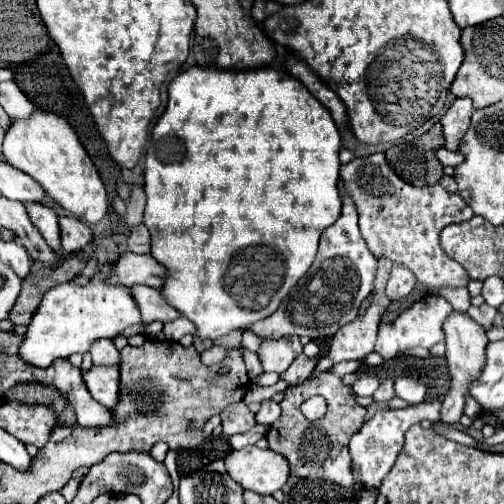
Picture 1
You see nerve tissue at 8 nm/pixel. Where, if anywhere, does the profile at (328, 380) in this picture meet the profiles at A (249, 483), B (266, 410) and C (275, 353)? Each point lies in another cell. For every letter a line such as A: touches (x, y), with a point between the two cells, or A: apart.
A: touches (283, 456)
B: touches (279, 415)
C: apart

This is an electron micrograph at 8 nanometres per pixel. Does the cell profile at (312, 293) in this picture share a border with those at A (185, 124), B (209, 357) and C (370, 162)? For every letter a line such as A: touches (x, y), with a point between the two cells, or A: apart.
A: touches (311, 263)
B: apart
C: touches (357, 220)

